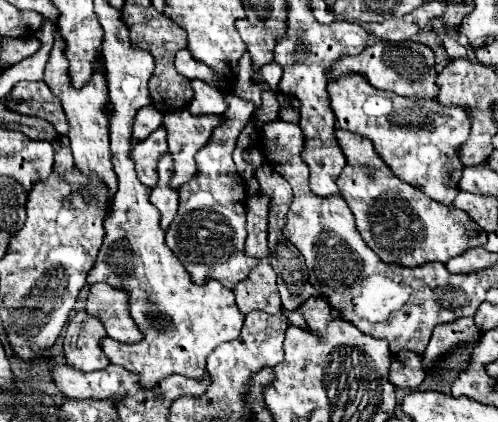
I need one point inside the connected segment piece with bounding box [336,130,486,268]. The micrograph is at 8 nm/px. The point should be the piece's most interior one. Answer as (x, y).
(396, 220)

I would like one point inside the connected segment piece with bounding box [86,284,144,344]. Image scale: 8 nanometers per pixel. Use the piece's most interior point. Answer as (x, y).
(110, 304)

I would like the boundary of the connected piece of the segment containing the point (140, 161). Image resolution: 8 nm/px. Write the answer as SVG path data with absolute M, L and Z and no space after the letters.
M160 126L156 132L152 132L152 136L148 136L148 140L142 140L134 146L132 156L136 162L136 172L142 184L146 186L156 186L156 164L160 160L160 156L164 156L164 152L168 152L168 144L166 144L166 132L164 126Z

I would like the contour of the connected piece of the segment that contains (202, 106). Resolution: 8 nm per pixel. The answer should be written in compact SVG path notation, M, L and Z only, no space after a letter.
M200 79L191 80L194 91L194 100L188 104L188 110L194 116L200 114L224 114L226 112L226 92L220 92L220 88L208 84Z

